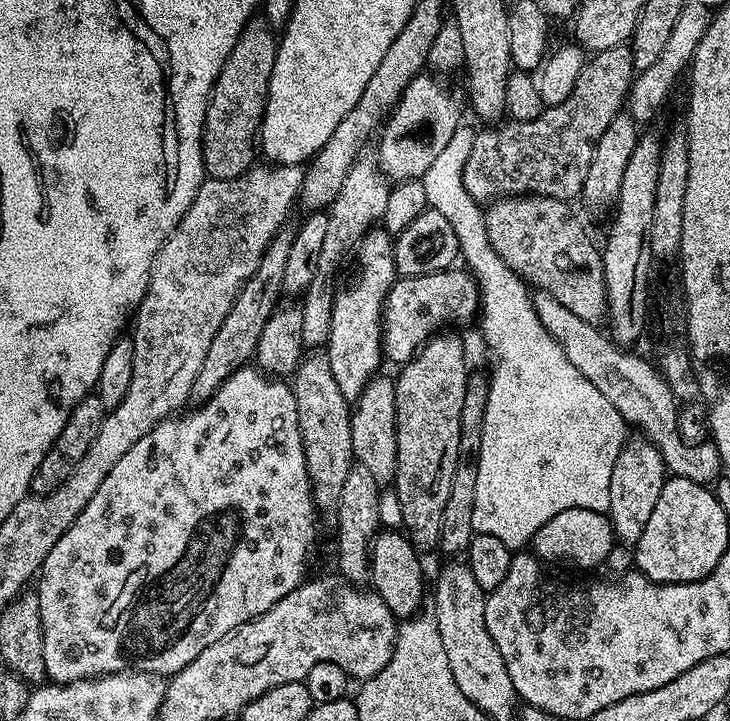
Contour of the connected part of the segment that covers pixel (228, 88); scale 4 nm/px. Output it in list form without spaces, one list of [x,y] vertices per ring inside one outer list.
[[[253,18],[242,30],[234,50],[230,50],[230,58],[222,66],[218,78],[212,87],[212,97],[208,99],[208,109],[204,119],[204,136],[202,142],[202,158],[204,171],[214,180],[236,180],[253,167],[252,159],[258,156],[258,133],[260,119],[264,116],[264,99],[268,97],[270,74],[276,57],[277,33],[272,33],[267,20]]]

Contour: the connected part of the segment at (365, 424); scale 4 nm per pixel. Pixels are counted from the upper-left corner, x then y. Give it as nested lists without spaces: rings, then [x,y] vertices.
[[[377,374],[354,401],[352,413],[352,455],[355,463],[374,478],[378,486],[395,481],[398,470],[398,430],[395,426],[395,388],[392,376]]]

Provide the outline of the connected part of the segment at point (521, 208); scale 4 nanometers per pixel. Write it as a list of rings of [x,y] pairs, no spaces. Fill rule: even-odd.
[[[501,196],[487,205],[486,238],[521,280],[550,294],[582,322],[599,325],[608,314],[604,258],[598,244],[588,237],[583,222],[572,213],[572,207],[569,201],[549,196]]]

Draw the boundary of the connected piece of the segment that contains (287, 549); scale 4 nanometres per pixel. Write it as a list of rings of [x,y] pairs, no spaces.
[[[245,366],[230,374],[230,378],[218,386],[216,393],[205,404],[191,410],[193,412],[189,416],[169,416],[154,426],[146,438],[138,438],[138,442],[134,442],[134,446],[122,454],[122,459],[114,465],[114,470],[102,478],[102,486],[98,486],[94,498],[86,502],[86,510],[74,518],[70,530],[66,530],[66,534],[54,542],[54,550],[46,554],[44,567],[38,573],[38,595],[46,677],[51,683],[74,683],[129,670],[159,673],[165,678],[171,678],[190,666],[190,662],[194,662],[194,658],[198,658],[206,646],[214,646],[218,638],[226,638],[226,634],[235,628],[269,612],[305,579],[304,563],[308,560],[308,547],[316,540],[318,509],[312,501],[312,483],[306,470],[306,454],[298,426],[298,406],[291,383],[273,378],[255,366]]]

